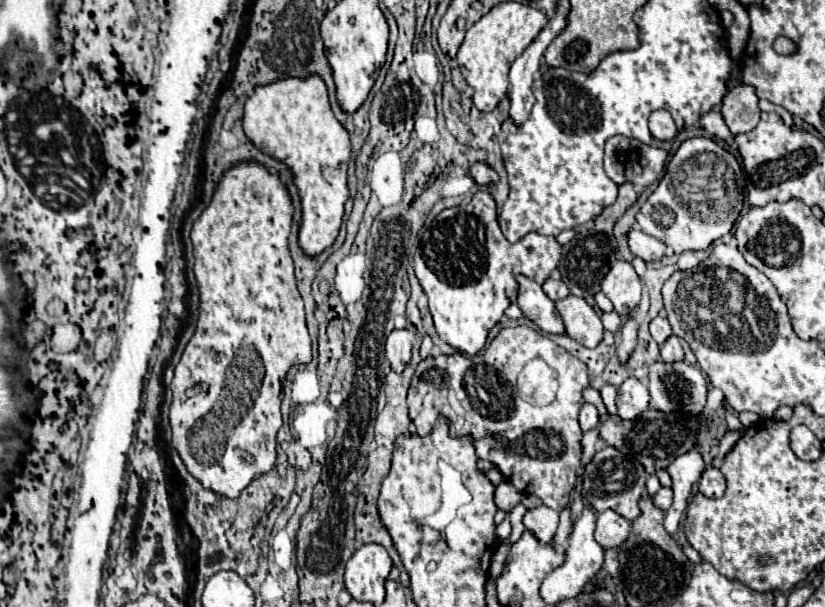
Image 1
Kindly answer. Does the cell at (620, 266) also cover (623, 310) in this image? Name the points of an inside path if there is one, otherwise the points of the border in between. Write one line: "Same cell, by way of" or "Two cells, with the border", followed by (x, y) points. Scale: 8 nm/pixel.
Same cell, by way of (620, 309)

